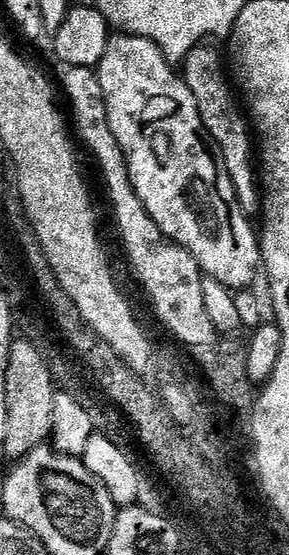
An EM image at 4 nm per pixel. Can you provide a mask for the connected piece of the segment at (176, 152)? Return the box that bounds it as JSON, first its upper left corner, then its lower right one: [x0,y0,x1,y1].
[96,35,262,290]

